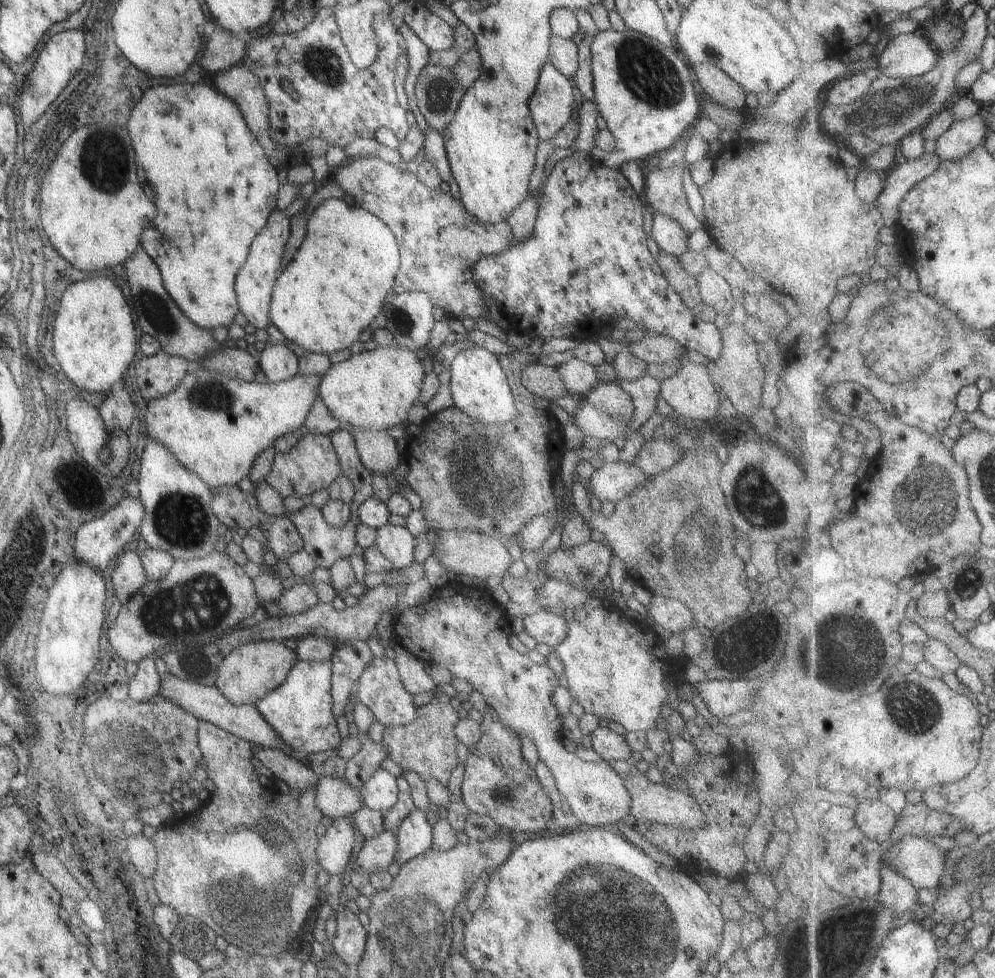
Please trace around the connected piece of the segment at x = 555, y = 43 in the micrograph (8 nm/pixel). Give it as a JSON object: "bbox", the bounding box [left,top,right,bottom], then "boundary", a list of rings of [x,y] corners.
{"bbox":[547,35,578,79],"boundary":[[[553,35],[549,37],[547,62],[563,76],[570,79],[578,67],[578,50],[571,39]]]}

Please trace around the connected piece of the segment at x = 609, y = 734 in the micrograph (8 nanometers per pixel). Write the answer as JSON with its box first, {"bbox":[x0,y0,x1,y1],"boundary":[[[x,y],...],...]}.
{"bbox":[589,726,631,761],"boundary":[[[607,726],[597,727],[589,734],[591,750],[603,761],[629,761],[631,749],[623,735],[614,733]]]}

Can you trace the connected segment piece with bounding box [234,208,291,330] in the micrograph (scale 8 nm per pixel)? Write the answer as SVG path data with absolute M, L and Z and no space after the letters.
M273 209L268 219L251 241L248 255L244 258L234 276L234 294L238 311L246 318L249 330L266 329L270 324L268 306L273 281L283 267L281 262L284 246L290 236L291 220L283 213Z

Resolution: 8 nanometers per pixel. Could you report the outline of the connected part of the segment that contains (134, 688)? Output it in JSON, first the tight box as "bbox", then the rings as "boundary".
{"bbox":[128,656,161,701],"boundary":[[[147,656],[136,662],[137,670],[128,680],[128,697],[136,701],[149,701],[158,697],[161,682],[152,656]]]}

